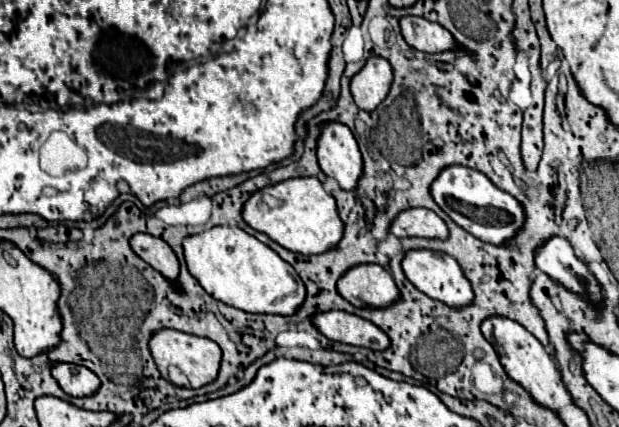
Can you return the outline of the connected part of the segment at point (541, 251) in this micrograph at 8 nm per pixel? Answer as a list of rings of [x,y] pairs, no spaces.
[[[559,236],[547,238],[543,248],[535,248],[535,266],[561,282],[571,292],[587,292],[591,300],[599,300],[599,282],[589,272],[587,264],[583,264],[571,244]]]

